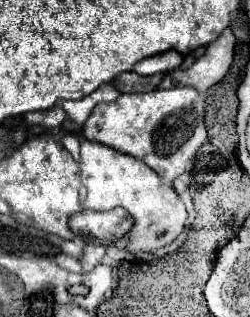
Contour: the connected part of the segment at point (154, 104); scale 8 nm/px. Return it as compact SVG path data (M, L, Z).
M173 87L169 91L155 89L151 93L121 93L117 101L99 103L93 109L91 117L83 125L83 135L145 161L159 177L173 181L189 169L197 149L207 139L203 107L203 97L193 87Z

